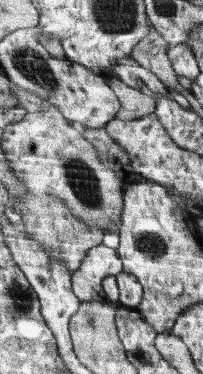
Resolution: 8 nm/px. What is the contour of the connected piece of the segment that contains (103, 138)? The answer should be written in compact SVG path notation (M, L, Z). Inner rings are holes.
M105 127L97 129L87 128L83 131L85 132L85 137L89 138L89 141L92 141L93 145L97 145L97 151L99 151L101 159L105 161L105 165L115 169L117 173L119 171L125 173L127 179L120 179L123 191L127 189L129 183L135 184L138 180L142 179L142 175L133 170L133 166L131 166L129 152L123 149L121 144L113 140Z

